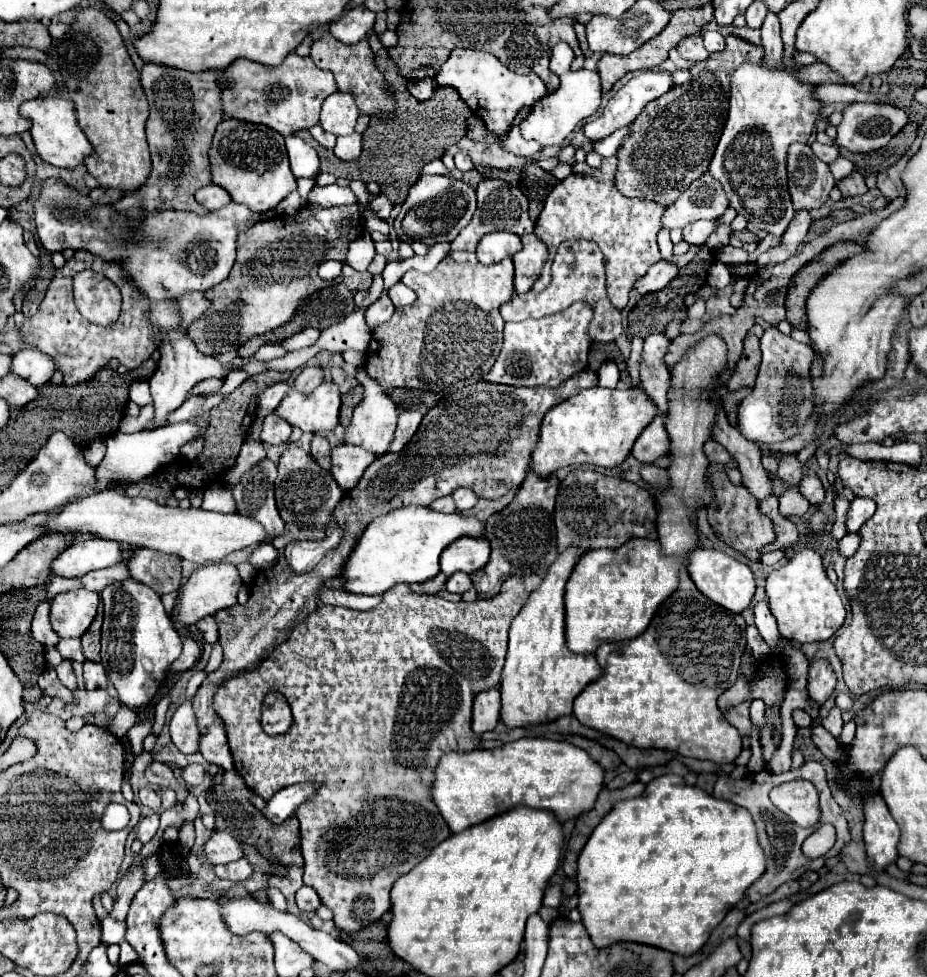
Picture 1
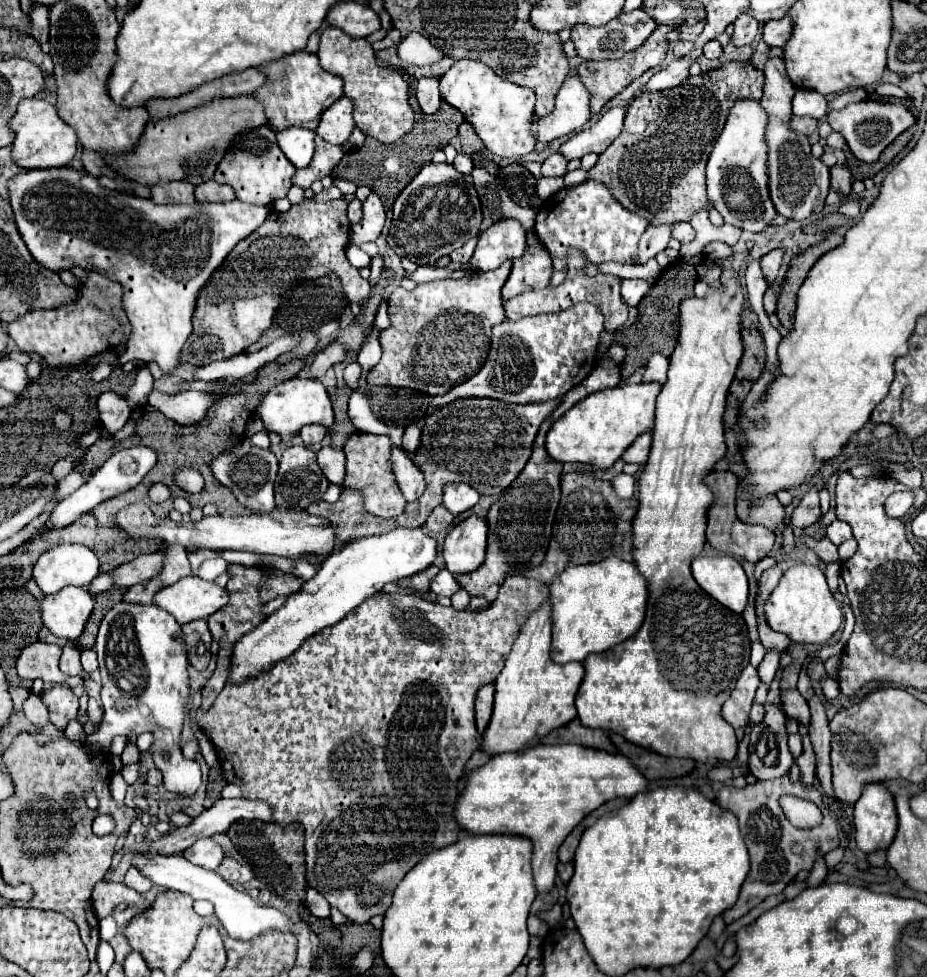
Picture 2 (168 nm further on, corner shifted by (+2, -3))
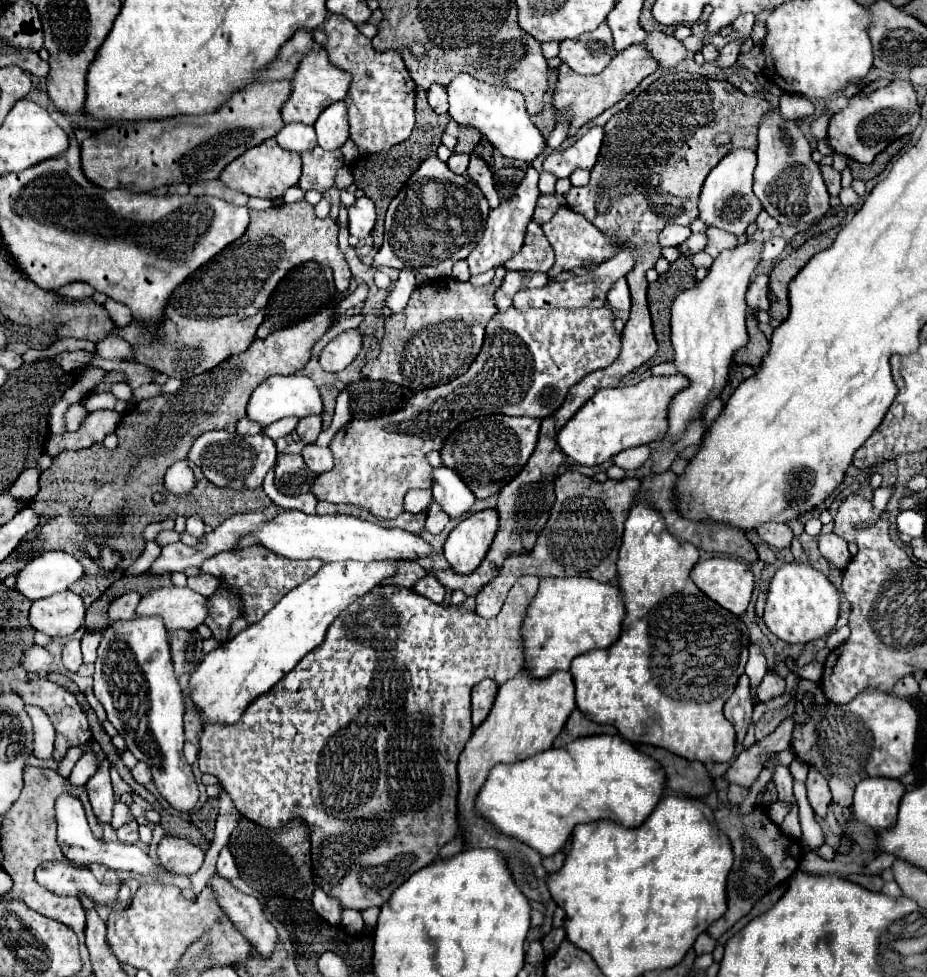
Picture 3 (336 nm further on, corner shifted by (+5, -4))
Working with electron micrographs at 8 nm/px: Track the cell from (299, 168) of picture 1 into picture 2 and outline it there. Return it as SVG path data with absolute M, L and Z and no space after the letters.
M287 128L287 130L275 130L277 144L283 150L283 154L293 162L295 168L307 168L313 156L315 148L315 132L307 128Z

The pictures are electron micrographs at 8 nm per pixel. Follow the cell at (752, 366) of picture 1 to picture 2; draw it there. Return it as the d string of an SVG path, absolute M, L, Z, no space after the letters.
M743 328L743 340L745 340L745 352L737 368L737 378L739 380L753 380L763 374L763 336L759 330L749 330Z

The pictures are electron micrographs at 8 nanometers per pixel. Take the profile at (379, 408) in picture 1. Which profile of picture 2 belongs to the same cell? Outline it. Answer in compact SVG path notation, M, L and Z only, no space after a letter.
M393 446L391 450L391 462L393 462L393 470L399 482L399 488L405 496L407 502L415 502L423 490L425 490L425 478L423 472L407 458L407 454L399 448Z

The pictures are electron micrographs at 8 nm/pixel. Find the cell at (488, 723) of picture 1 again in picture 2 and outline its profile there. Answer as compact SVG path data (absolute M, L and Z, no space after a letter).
M485 684L479 692L477 692L477 702L475 702L475 720L477 720L477 730L479 734L485 732L491 714L493 714L493 696L495 696L495 686L493 684Z

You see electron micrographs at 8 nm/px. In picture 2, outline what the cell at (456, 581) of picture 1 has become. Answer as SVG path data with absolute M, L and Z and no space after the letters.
M441 570L433 580L431 580L431 592L437 596L453 596L459 590L459 584L455 576L449 570Z

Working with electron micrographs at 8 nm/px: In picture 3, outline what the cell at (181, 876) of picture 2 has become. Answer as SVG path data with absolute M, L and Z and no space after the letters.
M60 795L56 799L56 821L58 821L58 843L64 851L64 855L74 861L74 863L102 863L110 869L116 869L116 871L130 871L130 873L136 873L136 875L148 875L148 877L154 877L154 875L166 875L170 873L168 869L164 869L158 861L154 861L144 849L140 849L138 845L126 845L126 843L120 843L120 841L102 841L102 839L96 839L88 827L88 821L86 821L86 815L84 815L84 807L82 807L82 801L74 795Z

